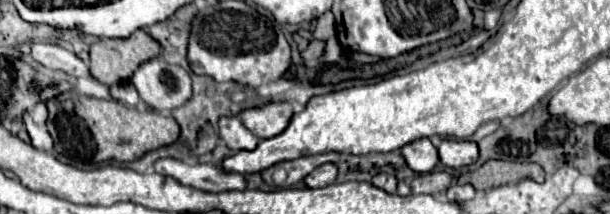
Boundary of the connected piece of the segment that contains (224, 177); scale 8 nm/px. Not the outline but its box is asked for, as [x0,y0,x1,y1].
[155,158,247,192]

